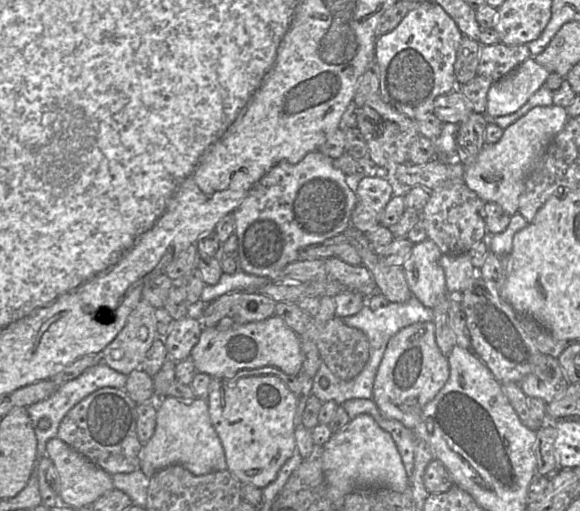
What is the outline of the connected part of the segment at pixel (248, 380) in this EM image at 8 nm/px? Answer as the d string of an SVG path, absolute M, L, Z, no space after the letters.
M253 375L237 380L234 388L212 378L206 397L209 418L225 451L228 471L241 483L263 489L277 476L283 464L293 456L296 449L294 420L297 398L288 386L274 375Z

